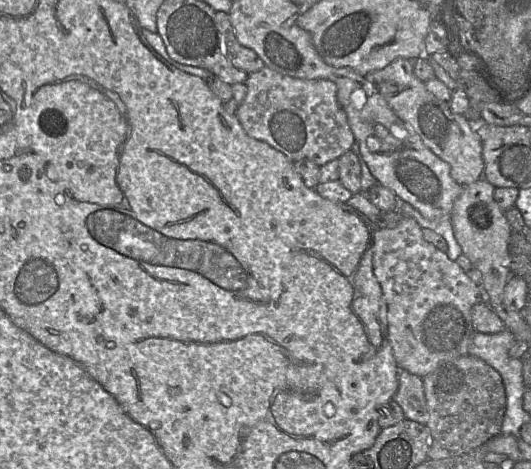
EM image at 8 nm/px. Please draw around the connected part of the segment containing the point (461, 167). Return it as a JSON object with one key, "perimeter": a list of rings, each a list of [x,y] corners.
{"perimeter":[[[397,58],[365,78],[376,86],[397,117],[411,125],[423,143],[450,165],[450,175],[458,184],[466,186],[483,177],[482,143],[474,130],[475,125],[465,115],[452,112],[446,103],[426,89],[425,82],[414,74],[411,60]]]}

